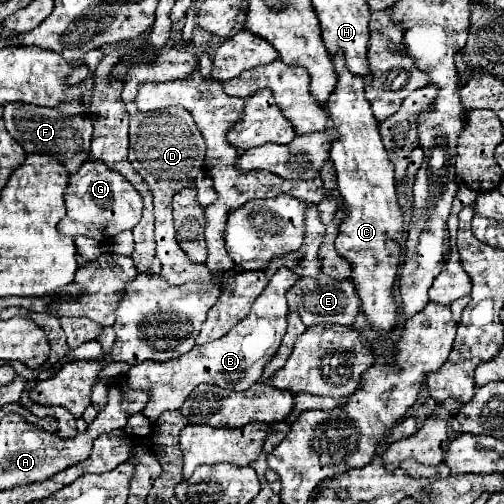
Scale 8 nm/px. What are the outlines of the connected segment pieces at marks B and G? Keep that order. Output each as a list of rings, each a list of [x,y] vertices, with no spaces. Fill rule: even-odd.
[[[279,267],[275,275],[269,279],[267,287],[263,289],[263,295],[255,299],[251,313],[247,319],[239,321],[233,331],[229,331],[223,339],[195,345],[189,353],[181,355],[179,359],[171,359],[165,363],[139,363],[133,365],[127,373],[127,385],[137,391],[149,393],[149,401],[143,409],[143,415],[155,423],[157,417],[167,409],[181,409],[183,401],[189,397],[189,393],[201,385],[211,383],[219,385],[223,389],[231,391],[245,391],[253,383],[261,381],[265,363],[275,355],[279,349],[279,343],[287,329],[287,291],[297,283],[299,275],[295,275],[287,267]]]
[[[87,159],[79,167],[79,171],[71,173],[69,177],[69,185],[65,189],[65,207],[67,215],[57,227],[59,233],[69,237],[83,235],[97,241],[105,241],[125,229],[133,229],[139,223],[143,201],[137,189],[123,175],[113,171],[99,159]]]

